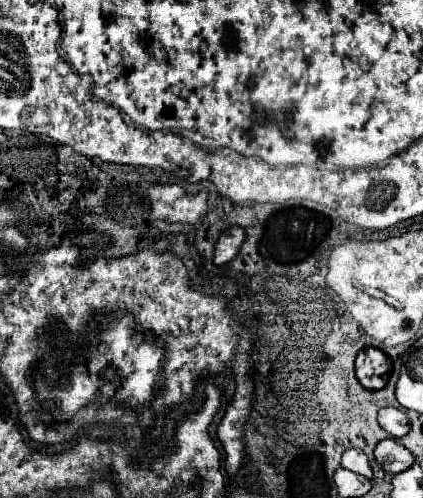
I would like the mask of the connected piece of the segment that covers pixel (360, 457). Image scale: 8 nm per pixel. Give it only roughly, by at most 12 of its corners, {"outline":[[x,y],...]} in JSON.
{"outline":[[347,449],[341,467],[373,477],[369,461],[361,449]]}

